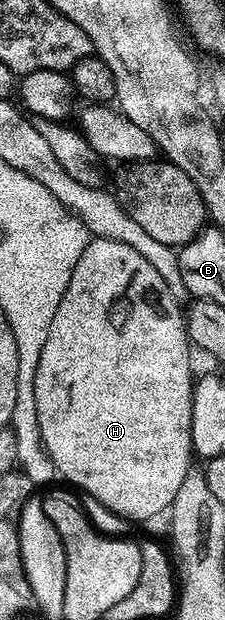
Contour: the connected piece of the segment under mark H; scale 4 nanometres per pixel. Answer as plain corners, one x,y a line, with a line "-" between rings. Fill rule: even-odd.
92,237
87,243
85,252
81,252
81,260
73,268
69,276
69,288
65,288
65,296
61,296
61,304
53,315
53,324
49,328
49,340
45,340
45,349
41,351
41,360
37,364
37,376
33,380
33,393
37,395
37,424
41,424
41,440
43,447
55,462
56,471
63,474
75,486
80,486
91,498
96,498
107,510
120,514
123,518
132,518
135,522
143,522
146,518
155,518
159,513
170,511
173,500
177,496
177,488
181,488
181,480
185,480
187,471
192,469
193,451
191,448
191,392
193,389
193,373
191,374
191,353
193,347
187,337
185,314
180,303
173,300
169,288
165,288
165,280
129,244
118,242
112,238

